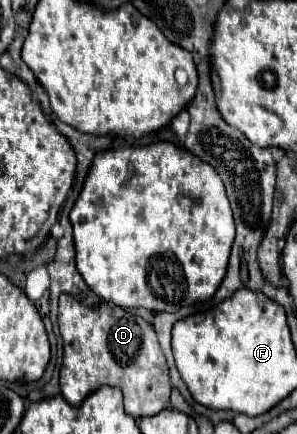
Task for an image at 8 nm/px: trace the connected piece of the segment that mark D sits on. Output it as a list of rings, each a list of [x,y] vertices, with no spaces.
[[[61,294],[59,298],[59,332],[63,338],[63,366],[61,366],[61,394],[71,406],[79,406],[87,394],[97,390],[103,384],[109,386],[119,386],[125,398],[125,412],[131,414],[133,418],[145,418],[145,416],[155,416],[161,412],[171,394],[171,380],[169,380],[169,368],[165,362],[165,356],[161,352],[157,334],[153,326],[141,318],[139,314],[131,310],[123,310],[119,306],[111,306],[107,302],[101,302],[97,308],[89,308],[81,302],[77,302],[69,294]]]

